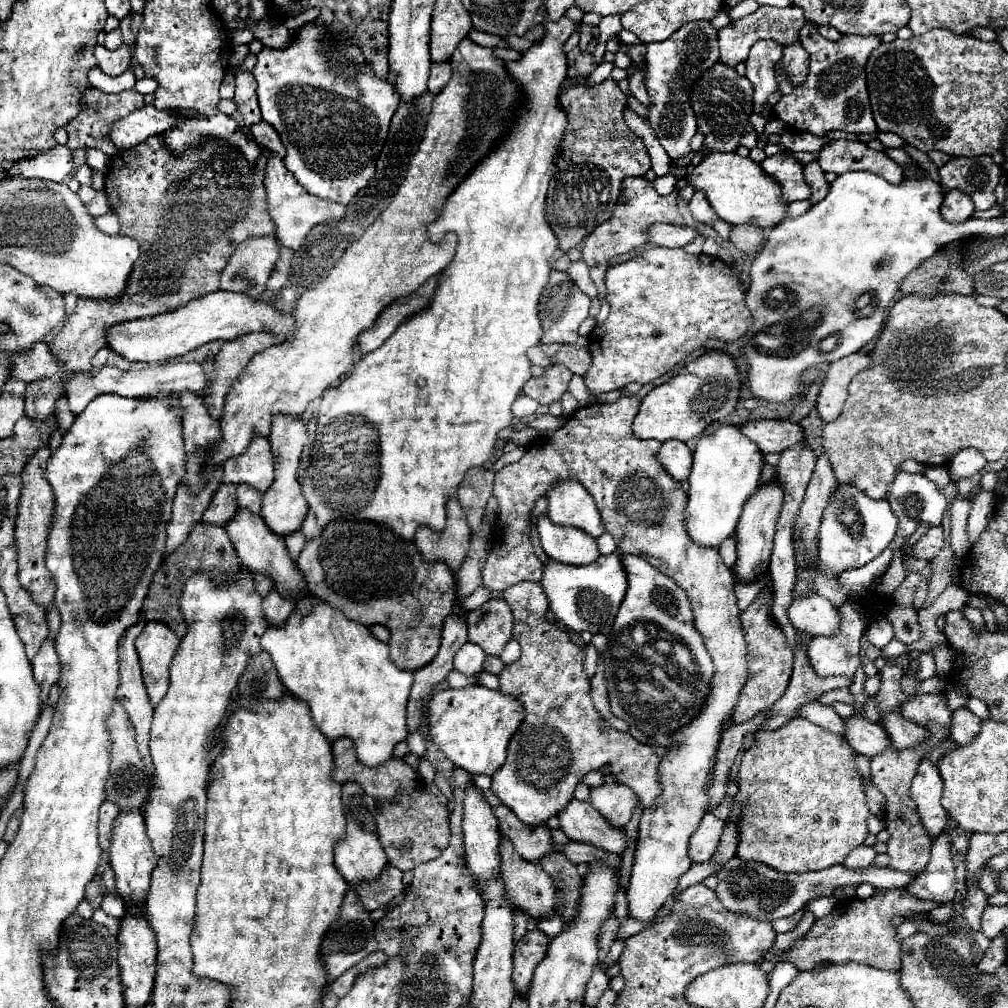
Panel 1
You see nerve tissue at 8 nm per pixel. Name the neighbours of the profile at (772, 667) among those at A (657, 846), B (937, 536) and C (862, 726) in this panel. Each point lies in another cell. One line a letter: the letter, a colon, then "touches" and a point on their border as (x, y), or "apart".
A: touches (746, 660)
B: apart
C: apart

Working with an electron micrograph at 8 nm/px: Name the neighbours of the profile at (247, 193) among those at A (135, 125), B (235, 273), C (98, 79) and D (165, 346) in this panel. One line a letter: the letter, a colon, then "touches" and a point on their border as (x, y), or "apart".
A: touches (134, 145)
B: touches (236, 249)
C: touches (111, 93)
D: touches (154, 315)

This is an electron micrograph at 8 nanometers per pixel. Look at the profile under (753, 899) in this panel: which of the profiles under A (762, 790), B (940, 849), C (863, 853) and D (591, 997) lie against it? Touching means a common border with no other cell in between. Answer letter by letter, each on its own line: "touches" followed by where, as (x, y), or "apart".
A: touches (785, 872)
B: touches (911, 882)
C: touches (857, 869)
D: apart

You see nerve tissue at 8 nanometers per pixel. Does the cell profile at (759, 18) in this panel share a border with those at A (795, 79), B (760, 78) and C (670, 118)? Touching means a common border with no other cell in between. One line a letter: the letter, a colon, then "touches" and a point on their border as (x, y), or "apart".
A: touches (790, 42)
B: touches (758, 41)
C: touches (718, 45)

